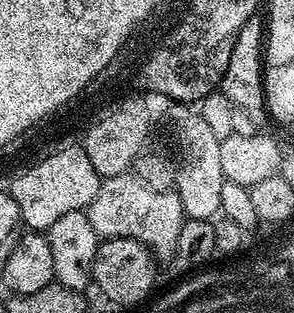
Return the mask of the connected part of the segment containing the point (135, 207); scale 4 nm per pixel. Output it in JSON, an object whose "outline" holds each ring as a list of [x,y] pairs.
{"outline":[[[131,172],[103,178],[98,187],[98,195],[94,195],[86,212],[97,238],[134,239],[152,250],[160,259],[173,256],[178,243],[178,231],[182,231],[182,223],[186,220],[177,192],[150,191],[150,187],[146,187],[146,183],[142,183],[142,179]]]}

